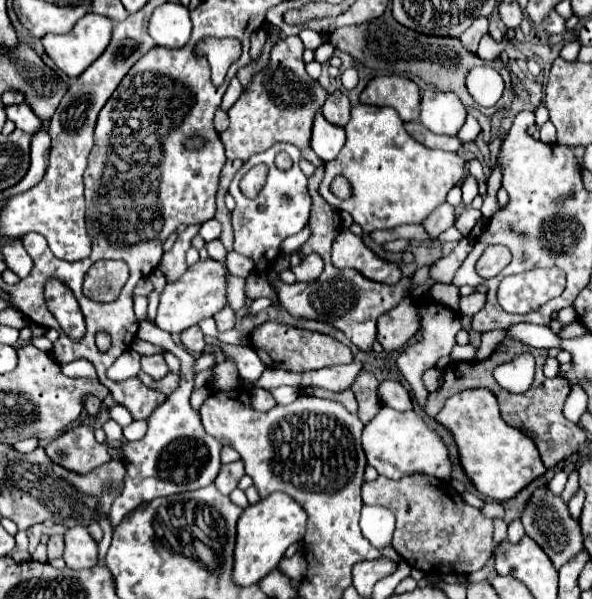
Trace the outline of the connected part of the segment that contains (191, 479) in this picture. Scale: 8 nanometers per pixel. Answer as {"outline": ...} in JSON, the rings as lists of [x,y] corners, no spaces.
{"outline":[[[141,321],[139,325],[139,339],[145,339],[149,343],[155,343],[163,347],[165,351],[173,353],[181,361],[181,377],[179,377],[179,387],[175,393],[167,397],[151,417],[147,417],[147,433],[141,441],[135,443],[121,443],[119,449],[119,461],[125,465],[125,481],[123,481],[123,491],[121,495],[113,501],[111,511],[109,511],[109,521],[111,529],[115,529],[125,517],[135,513],[141,505],[151,503],[151,499],[157,497],[169,497],[183,493],[183,491],[195,491],[201,487],[207,487],[215,481],[219,469],[221,469],[221,443],[215,441],[211,435],[205,433],[199,413],[191,407],[189,397],[193,391],[193,381],[195,381],[195,357],[181,345],[177,345],[171,335],[157,325],[149,321]]]}

